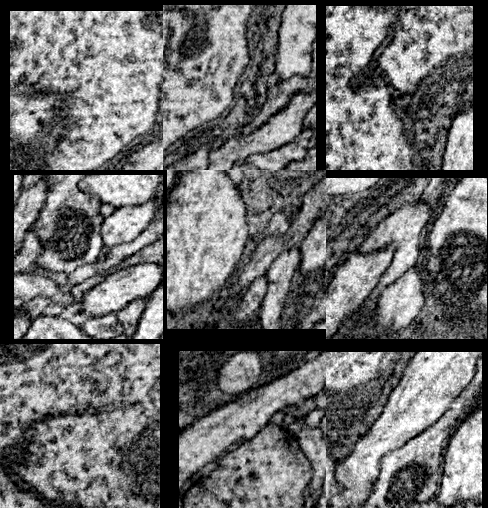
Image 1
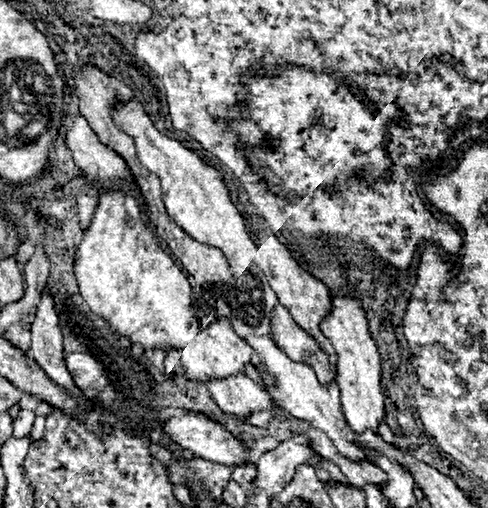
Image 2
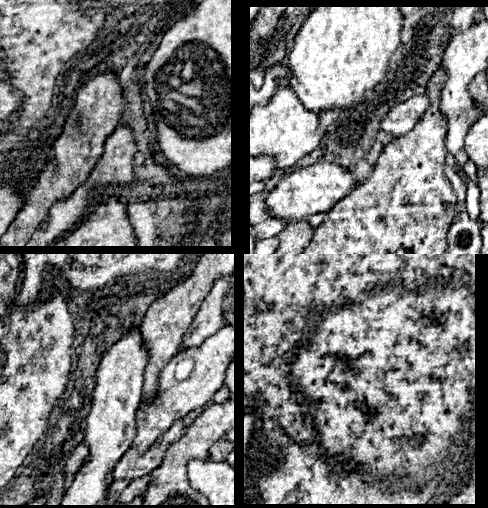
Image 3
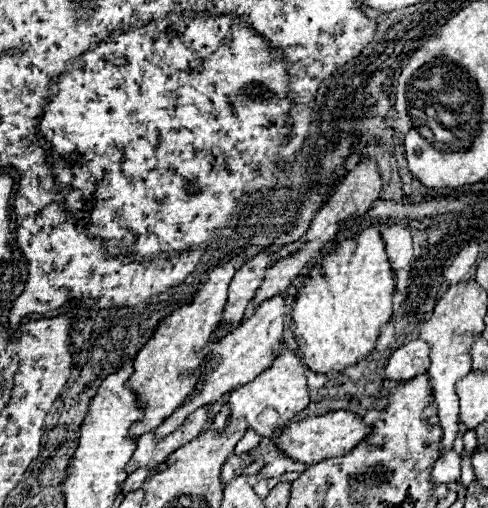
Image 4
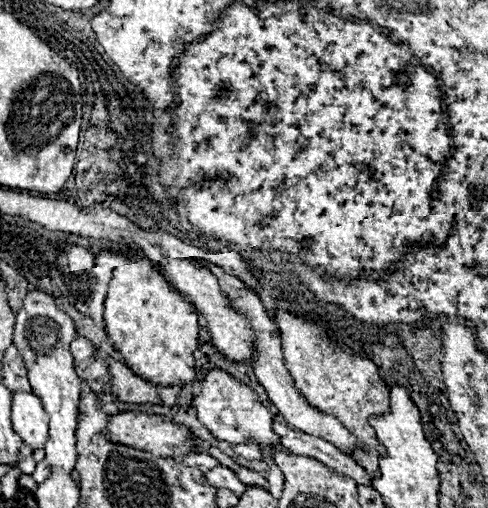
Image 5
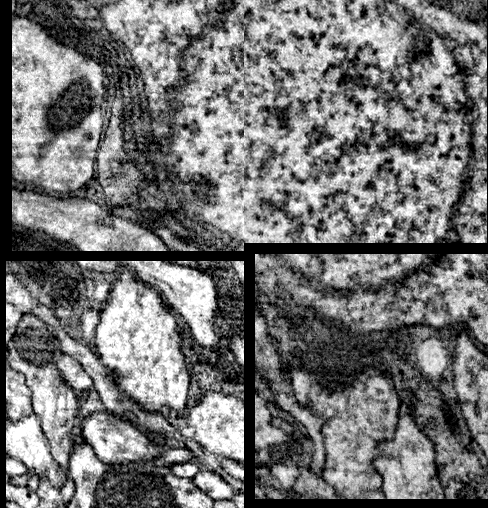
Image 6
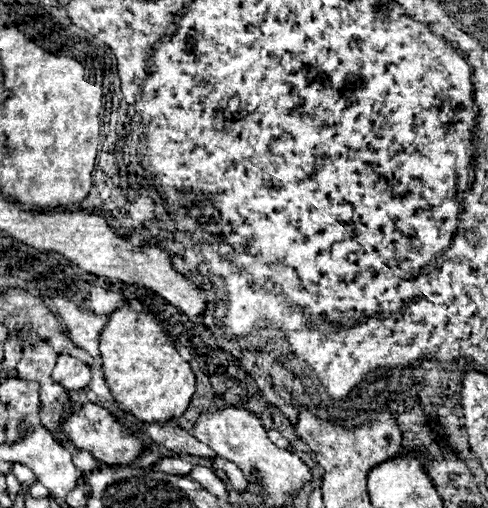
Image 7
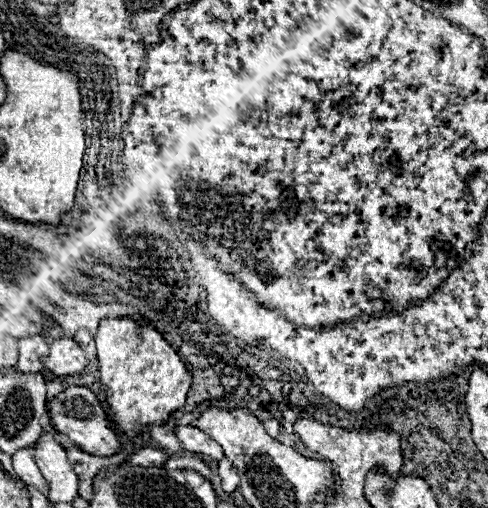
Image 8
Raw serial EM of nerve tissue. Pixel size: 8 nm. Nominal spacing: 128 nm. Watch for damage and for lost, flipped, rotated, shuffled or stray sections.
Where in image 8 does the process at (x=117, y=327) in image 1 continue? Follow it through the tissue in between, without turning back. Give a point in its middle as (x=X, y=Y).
(x=147, y=457)

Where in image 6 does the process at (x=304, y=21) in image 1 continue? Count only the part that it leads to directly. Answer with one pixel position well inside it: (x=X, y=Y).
(x=411, y=487)

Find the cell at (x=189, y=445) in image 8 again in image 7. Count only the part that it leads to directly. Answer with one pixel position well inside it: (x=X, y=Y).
(x=178, y=440)

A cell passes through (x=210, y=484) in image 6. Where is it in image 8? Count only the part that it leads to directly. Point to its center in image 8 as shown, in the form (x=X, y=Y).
(x=175, y=463)

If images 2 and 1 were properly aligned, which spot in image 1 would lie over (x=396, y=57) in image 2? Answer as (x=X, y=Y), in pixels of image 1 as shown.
(x=81, y=392)

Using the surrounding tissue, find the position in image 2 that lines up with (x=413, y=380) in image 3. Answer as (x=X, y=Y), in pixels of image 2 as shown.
(x=297, y=140)

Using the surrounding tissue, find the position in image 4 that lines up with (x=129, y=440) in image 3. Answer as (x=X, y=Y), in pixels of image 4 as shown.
(x=139, y=443)

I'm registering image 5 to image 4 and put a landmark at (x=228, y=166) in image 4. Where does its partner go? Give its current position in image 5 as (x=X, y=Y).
(x=248, y=168)

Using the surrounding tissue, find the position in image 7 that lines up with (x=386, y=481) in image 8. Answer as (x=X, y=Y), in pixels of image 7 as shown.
(x=389, y=493)

